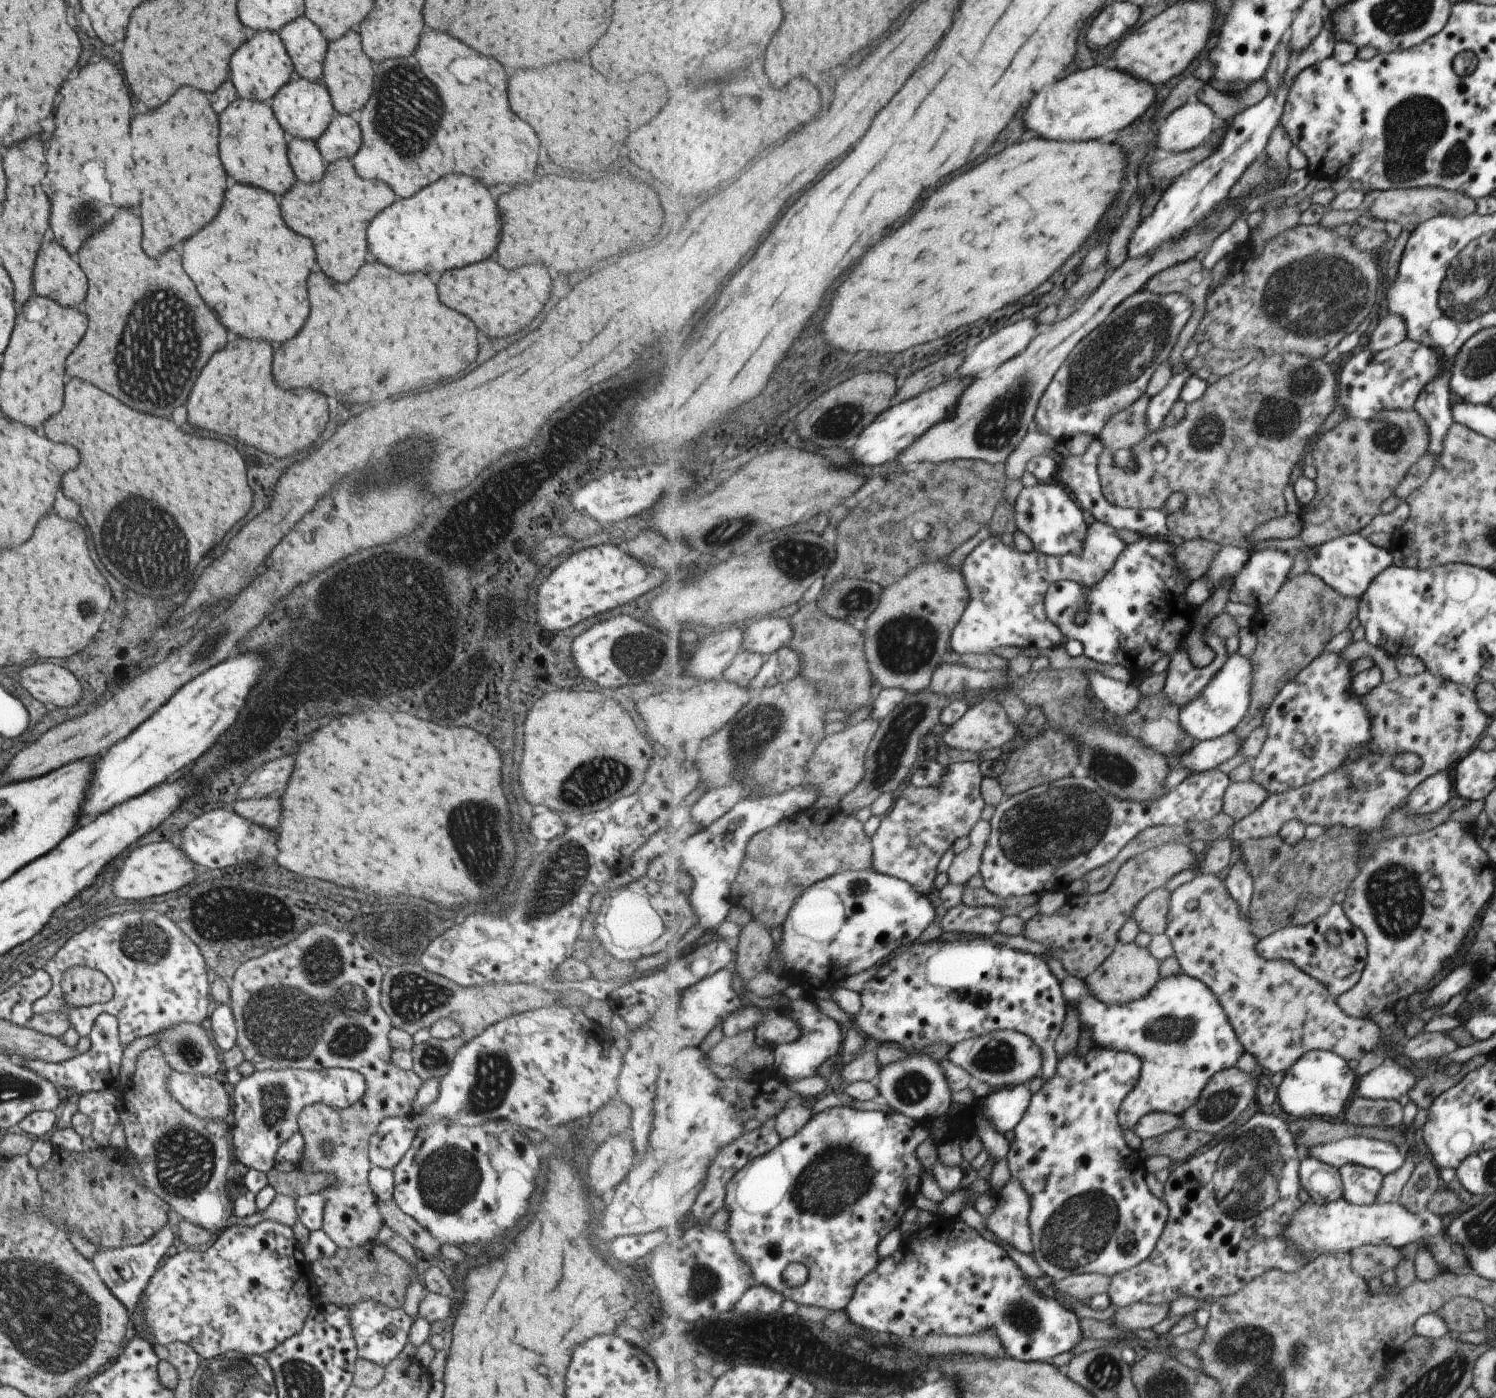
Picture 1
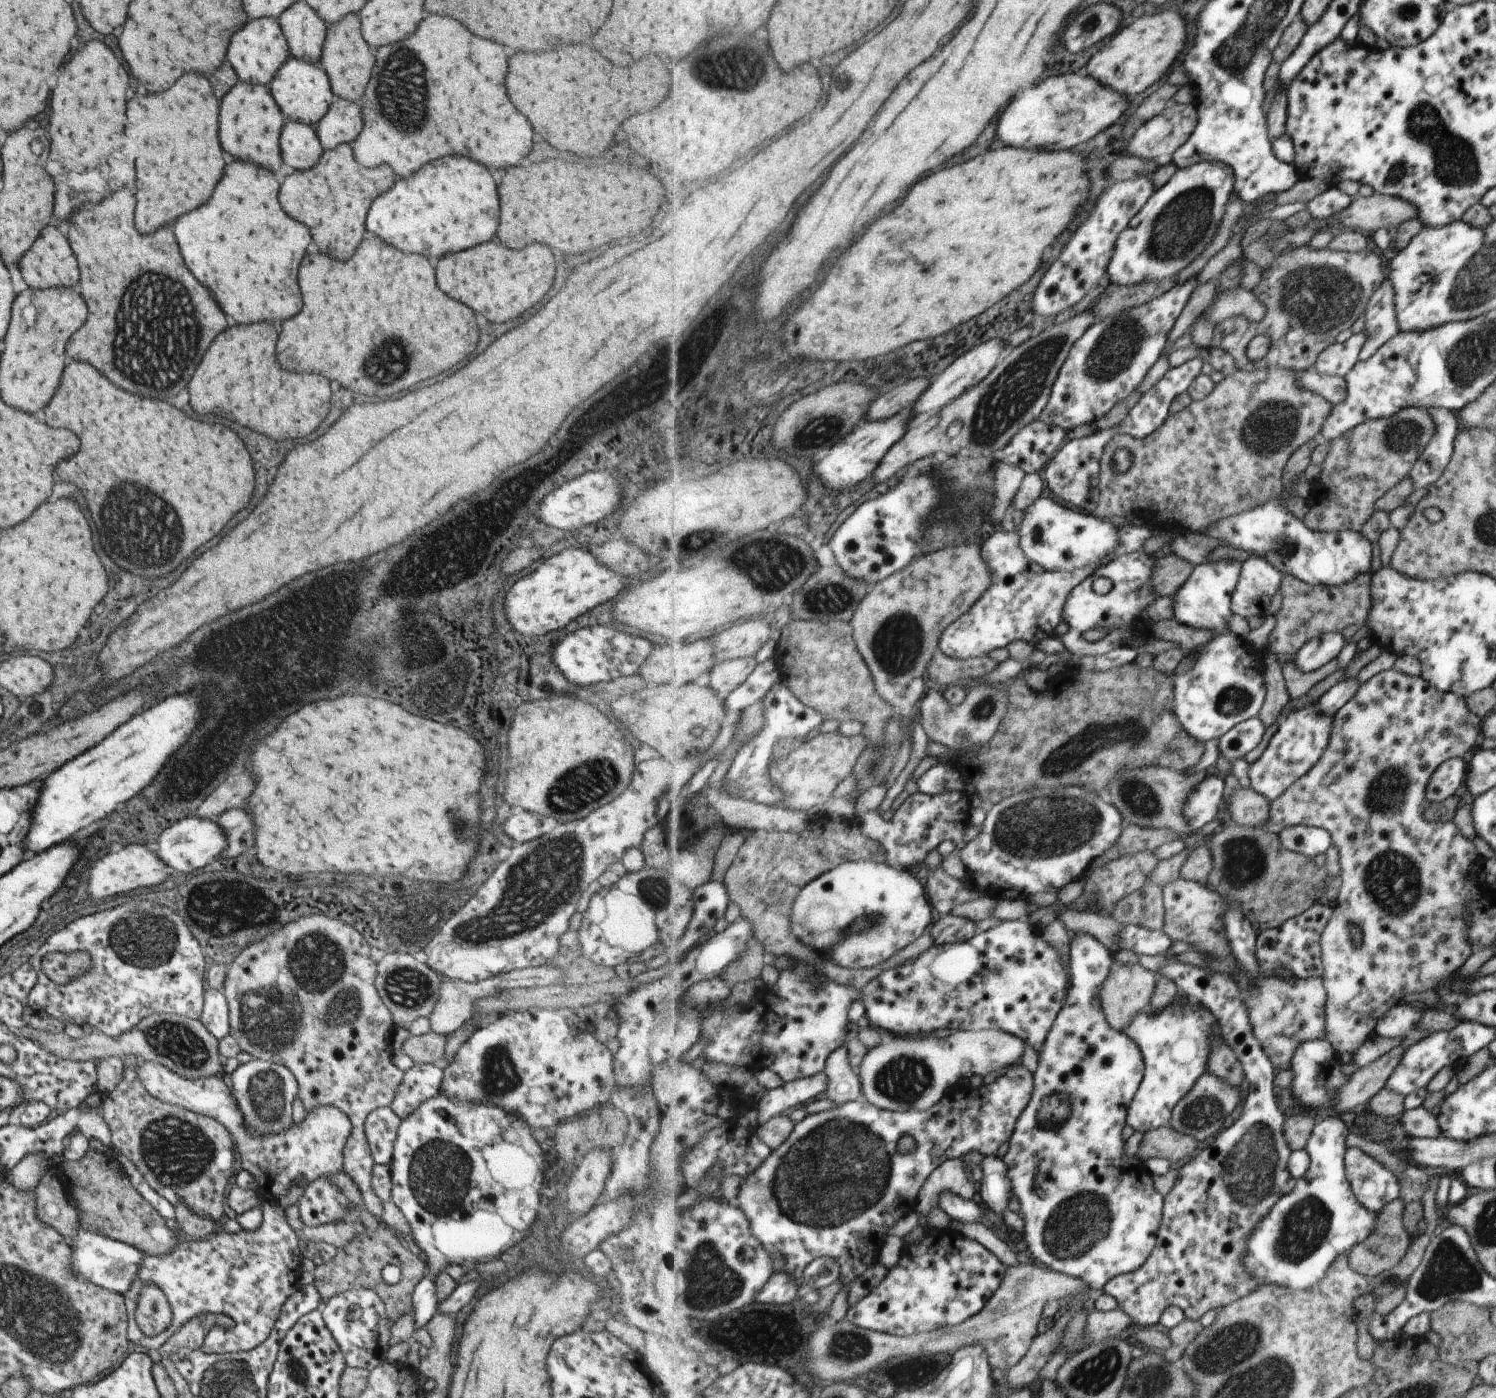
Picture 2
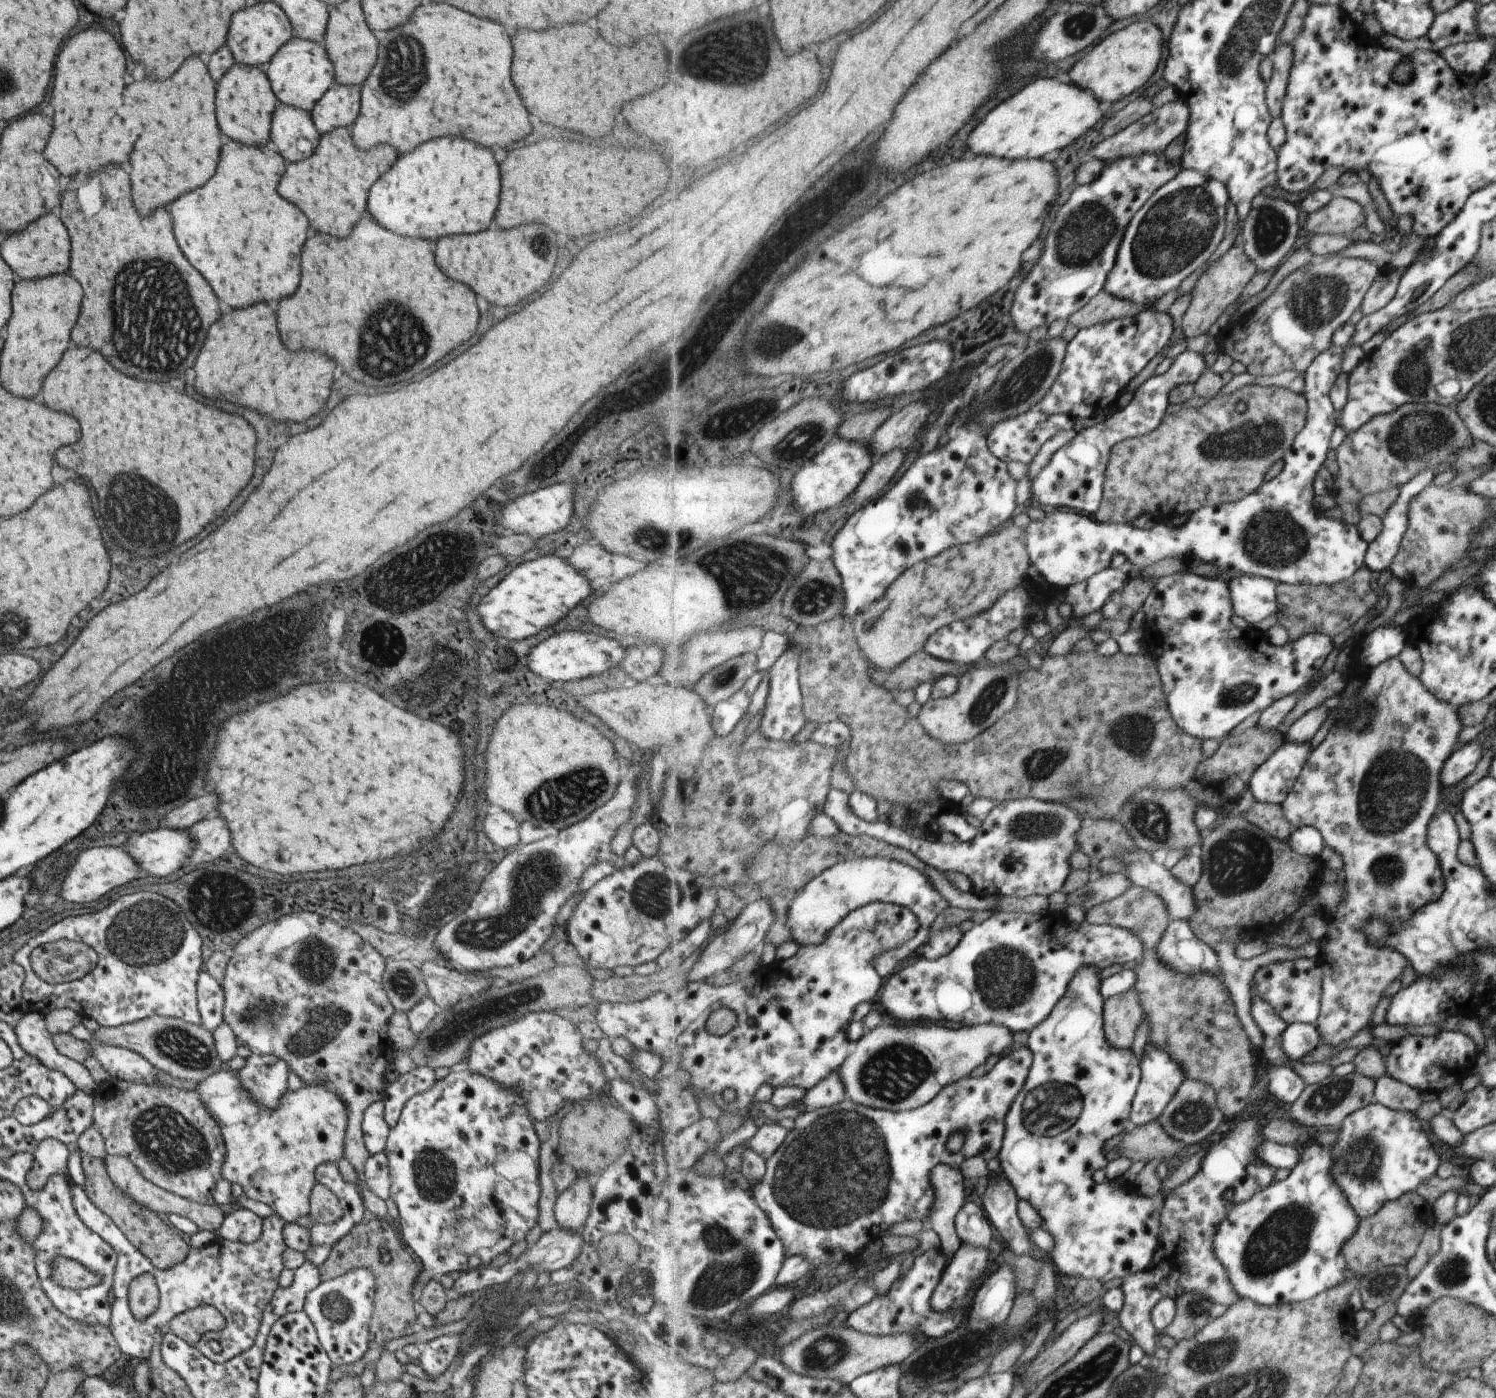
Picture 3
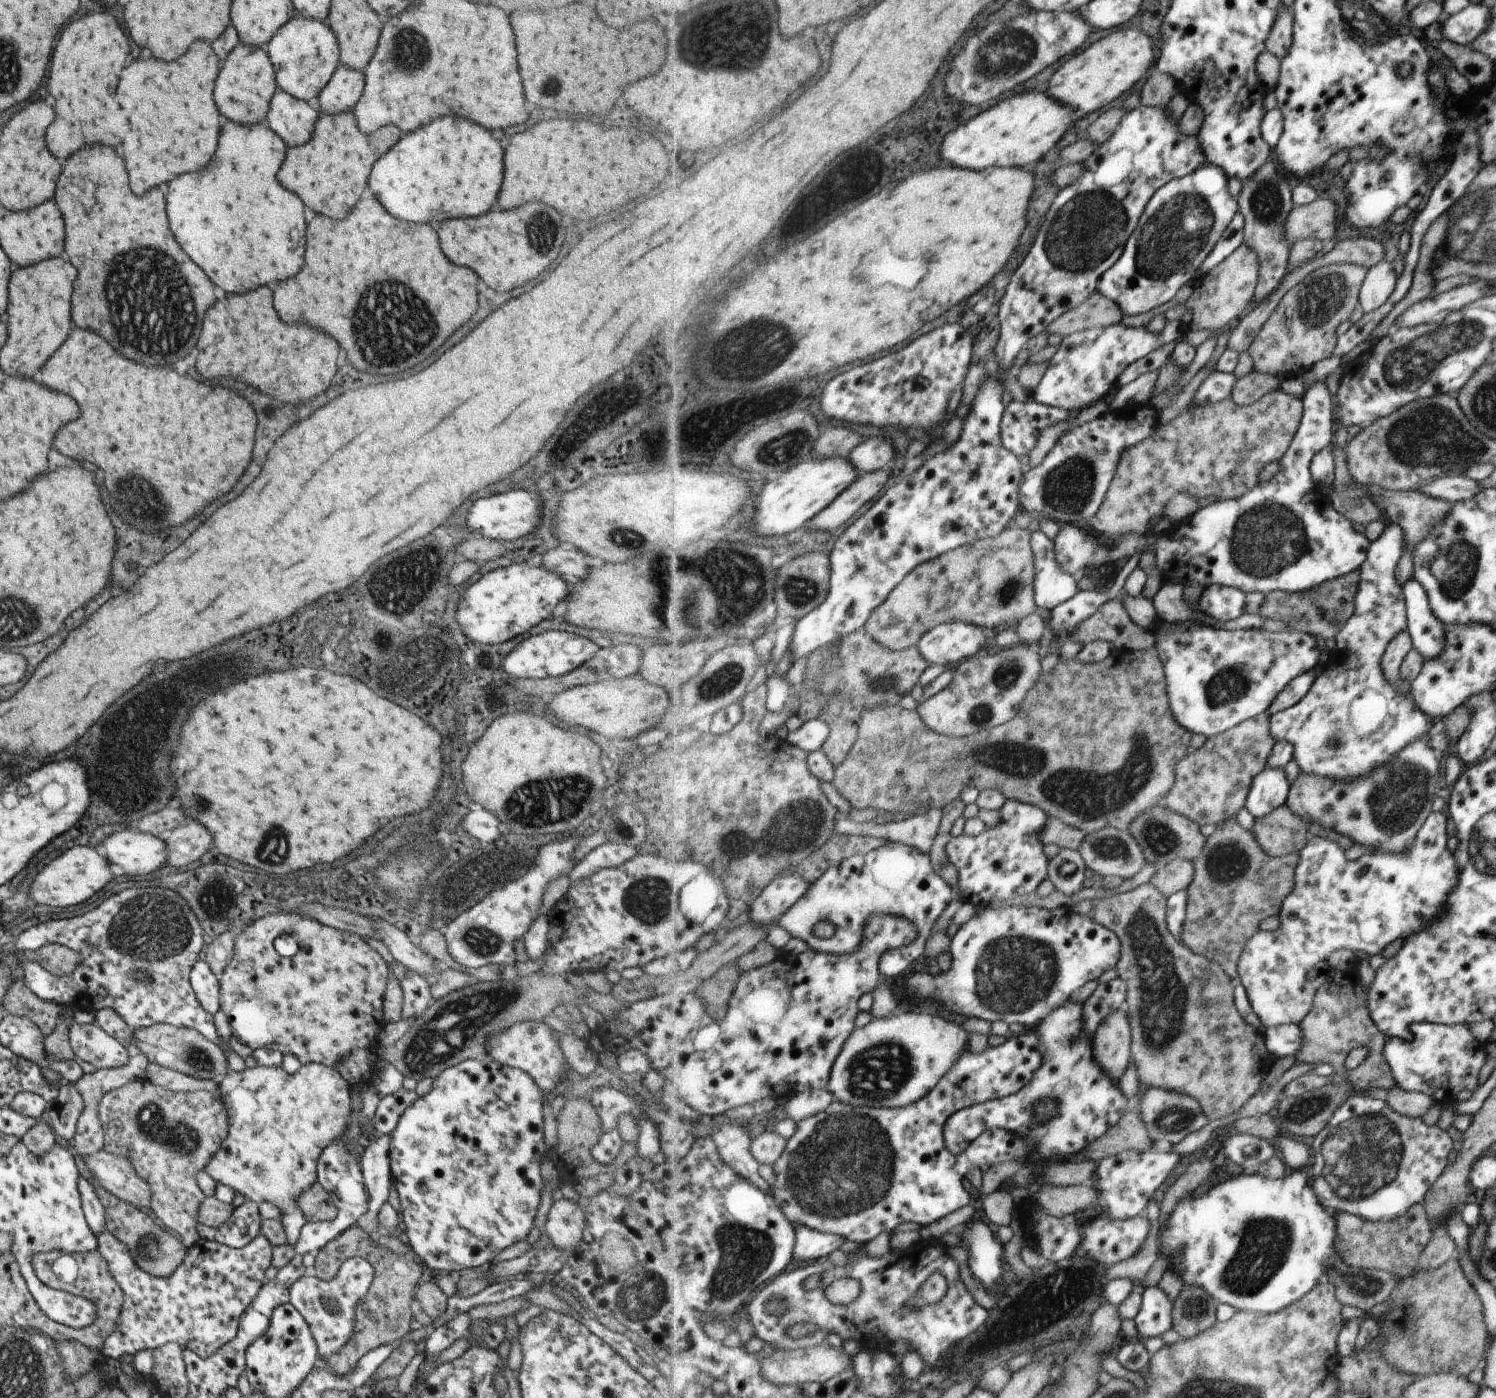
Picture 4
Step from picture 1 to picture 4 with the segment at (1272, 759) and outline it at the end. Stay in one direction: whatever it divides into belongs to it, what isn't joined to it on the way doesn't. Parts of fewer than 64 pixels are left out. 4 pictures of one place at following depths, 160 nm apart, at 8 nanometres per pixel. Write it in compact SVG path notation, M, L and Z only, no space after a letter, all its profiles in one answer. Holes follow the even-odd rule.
M1267 764L1253 779L1246 808L1255 819L1267 816L1286 804L1291 788L1285 770Z

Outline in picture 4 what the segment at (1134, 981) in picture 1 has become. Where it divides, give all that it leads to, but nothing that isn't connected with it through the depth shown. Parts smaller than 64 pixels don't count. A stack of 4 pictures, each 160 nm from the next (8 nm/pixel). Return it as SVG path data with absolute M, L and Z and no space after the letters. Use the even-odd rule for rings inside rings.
M1127 1009L1108 1014L1095 1032L1094 1055L1108 1075L1119 1079L1132 1058L1132 1026Z

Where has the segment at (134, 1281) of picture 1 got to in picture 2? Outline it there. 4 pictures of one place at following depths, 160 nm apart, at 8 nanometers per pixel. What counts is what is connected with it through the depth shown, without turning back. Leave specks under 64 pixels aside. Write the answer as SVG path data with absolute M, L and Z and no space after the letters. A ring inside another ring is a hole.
M79 1226L74 1238L67 1242L71 1249L70 1273L83 1275L94 1285L120 1295L129 1290L133 1279L137 1276L140 1262L147 1256L134 1246L83 1230Z

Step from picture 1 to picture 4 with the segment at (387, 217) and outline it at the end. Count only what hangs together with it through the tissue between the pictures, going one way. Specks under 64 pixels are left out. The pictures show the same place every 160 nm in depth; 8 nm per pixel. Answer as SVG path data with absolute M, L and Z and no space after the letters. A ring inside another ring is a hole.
M447 116L447 118L437 118L431 124L403 138L405 140L399 140L385 156L373 162L373 168L367 180L371 194L377 196L377 200L381 202L385 210L389 210L389 214L413 224L415 222L439 224L449 218L479 216L489 212L499 192L503 166L501 166L501 146L487 130L471 122L465 122L463 118Z

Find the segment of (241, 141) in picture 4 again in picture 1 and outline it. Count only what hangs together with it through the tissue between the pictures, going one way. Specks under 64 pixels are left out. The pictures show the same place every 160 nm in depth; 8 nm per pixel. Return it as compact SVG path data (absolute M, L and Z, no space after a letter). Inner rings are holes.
M237 184L227 188L221 210L217 212L213 222L209 222L209 226L183 242L181 264L185 274L195 284L195 290L201 294L201 300L205 300L209 304L209 310L217 316L219 324L231 330L235 336L283 344L301 330L307 318L305 280L311 272L311 266L315 264L313 246L307 238L293 234L283 224L277 202L263 190ZM217 264L221 264L223 276L217 270Z

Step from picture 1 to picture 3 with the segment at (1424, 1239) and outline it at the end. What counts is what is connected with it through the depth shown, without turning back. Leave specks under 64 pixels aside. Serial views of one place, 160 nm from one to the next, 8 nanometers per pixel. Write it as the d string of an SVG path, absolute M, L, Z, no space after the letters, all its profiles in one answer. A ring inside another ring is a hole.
M1294 1023L1281 1032L1281 1050L1291 1060L1300 1061L1309 1056L1317 1046L1323 1044L1319 1030L1314 1024ZM1311 1136L1300 1147L1300 1162L1288 1177L1255 1192L1241 1204L1233 1204L1213 1240L1213 1252L1229 1272L1229 1280L1239 1298L1253 1300L1261 1306L1281 1306L1313 1299L1317 1294L1345 1282L1351 1275L1343 1261L1342 1251L1344 1243L1353 1237L1359 1219L1337 1183L1333 1182L1336 1168L1334 1152L1315 1142Z

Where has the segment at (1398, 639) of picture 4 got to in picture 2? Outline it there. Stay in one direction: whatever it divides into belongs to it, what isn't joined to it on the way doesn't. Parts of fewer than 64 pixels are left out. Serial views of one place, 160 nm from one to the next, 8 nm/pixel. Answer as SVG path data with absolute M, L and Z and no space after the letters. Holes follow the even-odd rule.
M1391 668L1387 671L1381 671L1373 675L1364 683L1360 684L1357 692L1343 705L1340 706L1334 716L1334 732L1332 740L1324 756L1321 757L1319 764L1315 765L1304 777L1290 786L1279 798L1272 800L1269 818L1264 822L1263 827L1267 832L1280 834L1282 830L1297 825L1307 825L1310 827L1321 827L1327 829L1332 834L1333 845L1338 850L1338 864L1340 866L1340 875L1337 876L1338 893L1334 902L1334 915L1329 924L1323 931L1321 938L1321 946L1323 946L1323 964L1325 964L1324 985L1328 990L1328 1004L1326 1006L1326 1031L1328 1036L1326 1040L1333 1044L1333 1048L1337 1054L1342 1052L1354 1053L1359 1046L1365 1042L1365 1036L1371 1035L1371 1030L1375 1024L1375 1020L1379 1020L1379 1016L1393 1009L1393 1004L1399 1004L1399 1000L1405 994L1413 994L1413 992L1425 992L1425 990L1435 989L1443 980L1453 974L1471 954L1469 942L1467 942L1467 918L1465 912L1476 898L1479 890L1479 880L1469 880L1467 876L1475 874L1473 872L1473 864L1477 862L1477 854L1473 844L1460 834L1458 828L1452 823L1427 822L1419 816L1421 812L1421 802L1423 802L1423 794L1433 772L1443 762L1465 754L1477 734L1479 734L1479 717L1477 714L1469 712L1467 702L1461 695L1445 692L1437 689L1427 682L1423 677L1412 677ZM1351 927L1357 927L1362 934L1362 941L1359 945L1353 945L1352 939L1348 934Z

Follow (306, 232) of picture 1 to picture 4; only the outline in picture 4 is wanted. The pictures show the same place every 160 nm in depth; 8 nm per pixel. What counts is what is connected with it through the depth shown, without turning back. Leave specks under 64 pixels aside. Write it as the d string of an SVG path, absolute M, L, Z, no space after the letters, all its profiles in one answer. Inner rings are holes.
M339 112L339 114L323 114L317 116L319 120L313 124L313 136L307 144L287 150L285 160L277 172L277 182L297 194L301 202L313 210L315 214L321 214L331 220L341 220L349 214L349 210L359 200L359 194L365 190L369 170L373 162L385 154L391 146L395 146L399 138L399 130L395 126L379 128L377 132L363 134L354 116ZM323 144L323 152L321 152Z

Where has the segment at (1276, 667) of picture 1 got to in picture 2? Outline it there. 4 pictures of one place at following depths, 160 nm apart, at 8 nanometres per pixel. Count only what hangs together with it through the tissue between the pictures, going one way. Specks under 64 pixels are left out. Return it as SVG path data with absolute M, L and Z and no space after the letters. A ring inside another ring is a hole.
M1288 574L1284 575L1281 590L1283 601L1276 614L1276 625L1270 632L1266 644L1279 662L1295 662L1300 648L1314 638L1349 630L1349 626L1353 624L1363 624L1372 604L1371 578L1368 574L1358 575L1353 581L1336 587L1326 584L1314 585L1297 578L1294 574Z

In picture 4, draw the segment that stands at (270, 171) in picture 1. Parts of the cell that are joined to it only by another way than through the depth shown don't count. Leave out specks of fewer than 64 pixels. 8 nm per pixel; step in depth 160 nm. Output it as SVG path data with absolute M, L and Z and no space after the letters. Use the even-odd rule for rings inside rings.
M235 46L227 60L223 62L215 86L213 86L213 100L221 116L237 124L255 124L265 118L269 100L273 96L276 86L273 66L263 46Z

